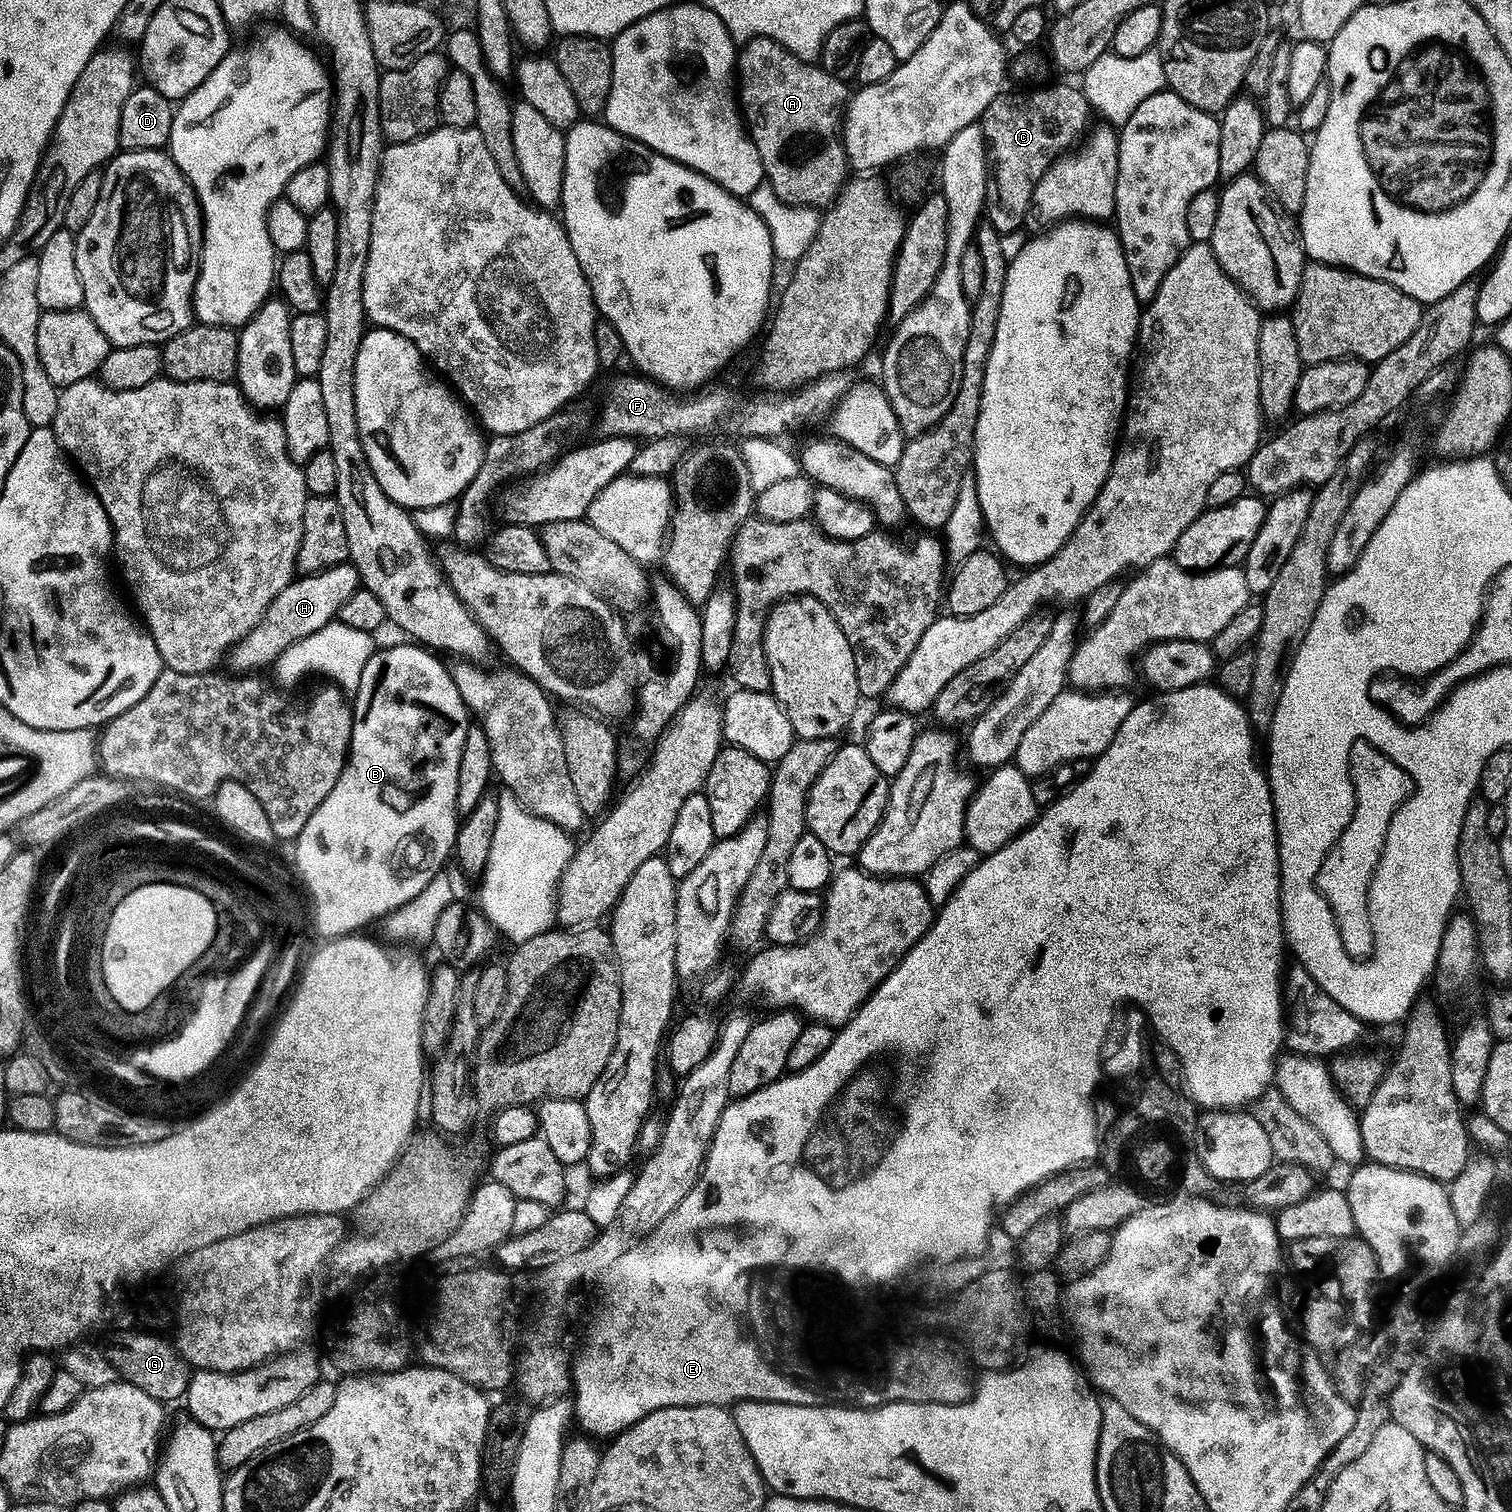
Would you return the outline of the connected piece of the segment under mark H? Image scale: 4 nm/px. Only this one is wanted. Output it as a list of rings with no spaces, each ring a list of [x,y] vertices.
[[[351,562],[313,576],[301,575],[293,580],[290,586],[286,586],[286,590],[278,594],[278,598],[274,598],[264,616],[270,626],[284,626],[284,632],[296,632],[297,644],[310,638],[310,634],[318,634],[318,630],[322,630],[339,617],[343,607],[361,590],[360,579],[360,569]]]

